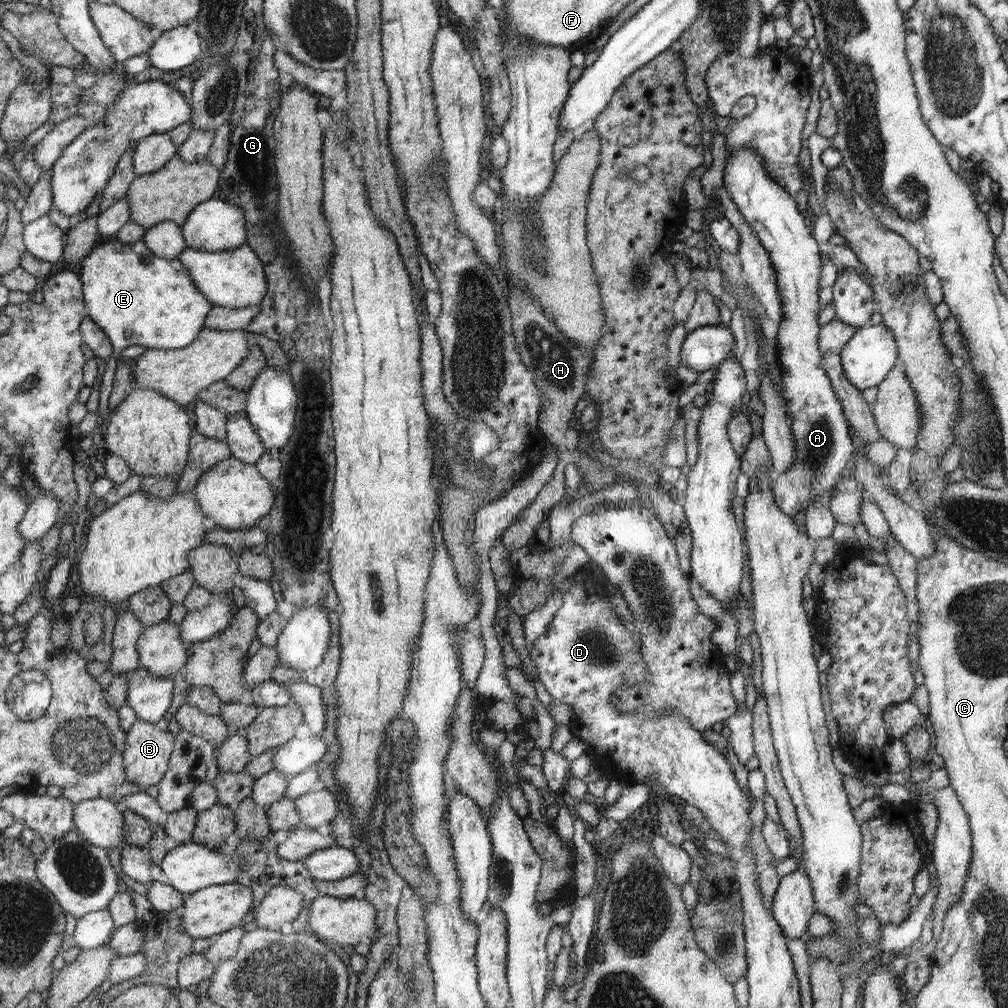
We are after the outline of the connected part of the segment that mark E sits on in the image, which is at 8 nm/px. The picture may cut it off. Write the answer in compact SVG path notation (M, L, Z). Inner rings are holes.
M116 238L102 239L78 269L83 280L82 295L87 317L104 331L119 358L123 348L134 345L144 345L147 349L186 349L204 330L207 314L214 308L212 302L196 289L192 276L179 259L160 258L152 254L143 241L124 244Z

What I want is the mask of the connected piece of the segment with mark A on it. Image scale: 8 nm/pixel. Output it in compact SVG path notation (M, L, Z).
M741 148L728 156L724 168L723 185L727 188L736 206L748 225L758 235L758 241L768 252L776 271L778 293L782 299L784 317L779 322L776 348L783 372L781 392L784 409L791 419L790 428L795 438L795 459L788 470L779 473L771 484L775 501L781 512L794 517L800 511L812 507L815 501L824 500L832 486L842 480L844 468L853 462L854 444L850 440L848 418L844 406L827 372L820 366L818 332L820 323L820 252L818 241L812 238L804 216L798 212L798 203L793 195L780 186L767 172L762 158L751 148Z

